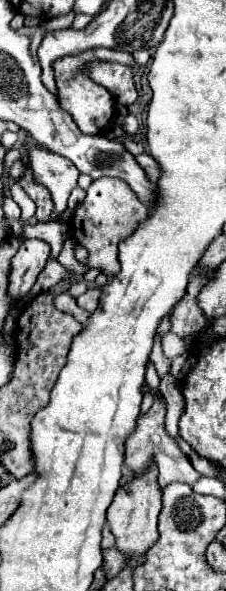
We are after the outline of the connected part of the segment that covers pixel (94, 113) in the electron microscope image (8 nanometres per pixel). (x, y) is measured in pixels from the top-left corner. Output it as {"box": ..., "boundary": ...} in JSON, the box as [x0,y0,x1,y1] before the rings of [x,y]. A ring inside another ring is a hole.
{"box":[53,47,133,135],"boundary":[[[97,47],[97,49],[89,49],[85,53],[79,53],[75,57],[63,57],[61,61],[55,61],[55,65],[53,65],[61,109],[67,111],[67,113],[71,113],[75,125],[85,135],[97,135],[97,133],[101,135],[101,133],[105,133],[109,129],[109,125],[113,121],[115,99],[111,97],[111,93],[107,93],[107,89],[103,89],[101,85],[95,85],[89,77],[71,77],[71,69],[79,69],[79,65],[83,65],[83,61],[91,61],[91,57],[103,57],[107,61],[119,61],[121,65],[127,65],[127,67],[133,65],[133,57],[129,53],[125,53],[125,51]]]}

